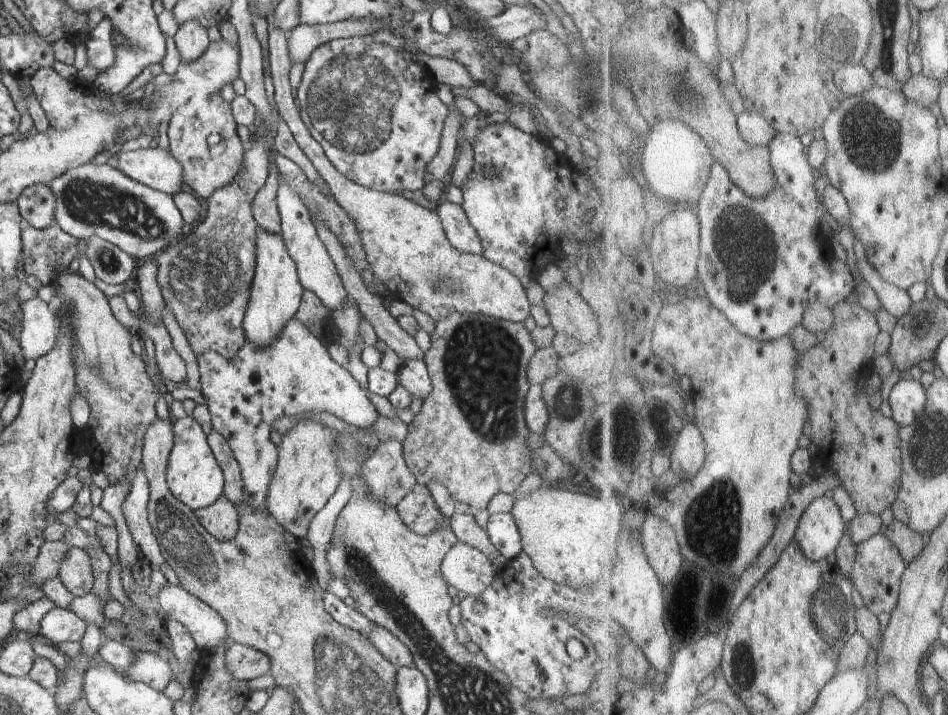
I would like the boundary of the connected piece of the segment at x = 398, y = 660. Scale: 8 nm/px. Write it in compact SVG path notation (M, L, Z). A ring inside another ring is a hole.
M380 626L372 628L372 632L366 637L370 643L381 653L395 668L414 665L412 652L387 629Z

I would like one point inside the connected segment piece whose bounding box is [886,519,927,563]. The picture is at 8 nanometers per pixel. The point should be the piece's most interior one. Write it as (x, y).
(912, 543)

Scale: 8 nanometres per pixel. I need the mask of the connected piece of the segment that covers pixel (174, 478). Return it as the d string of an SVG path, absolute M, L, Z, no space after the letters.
M186 416L177 421L173 426L173 448L168 458L166 482L174 498L196 512L210 507L223 496L223 471L208 445L207 435L193 416Z

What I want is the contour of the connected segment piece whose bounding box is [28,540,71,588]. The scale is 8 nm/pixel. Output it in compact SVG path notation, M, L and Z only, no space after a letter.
M63 540L46 541L40 548L36 563L32 565L32 570L29 572L28 580L30 580L30 584L34 584L36 588L41 588L46 580L57 578L60 566L70 548Z

